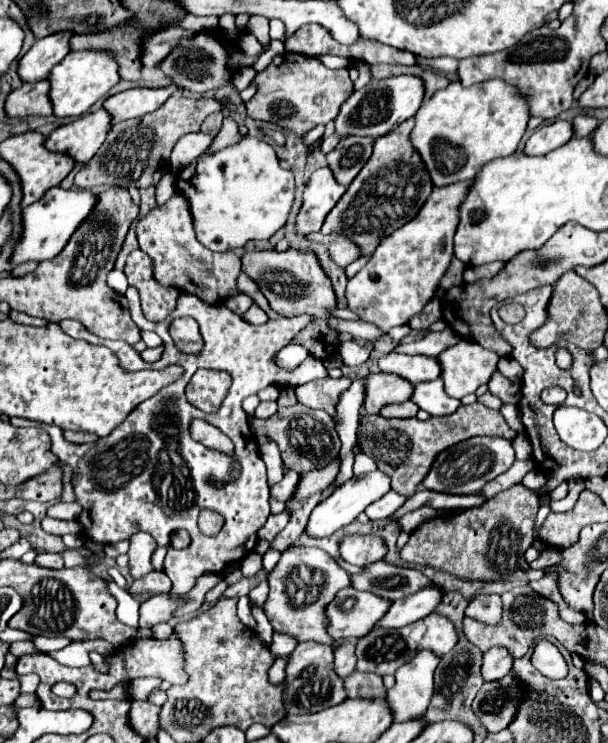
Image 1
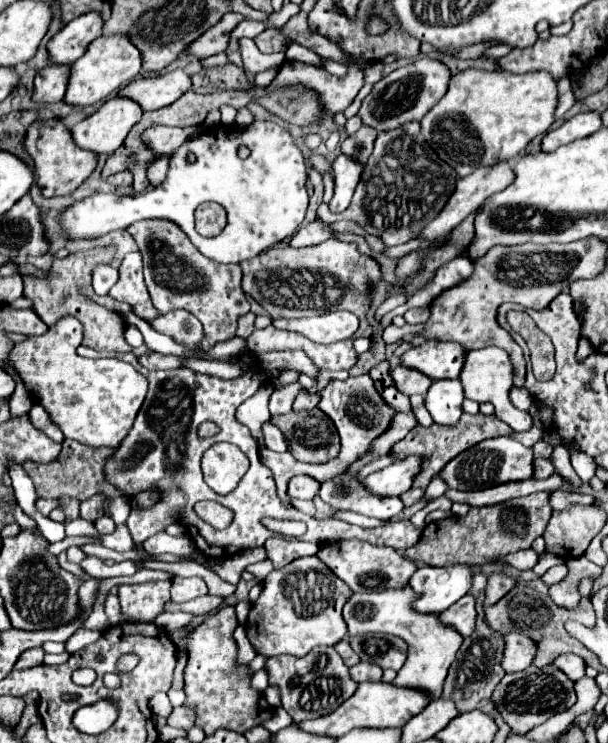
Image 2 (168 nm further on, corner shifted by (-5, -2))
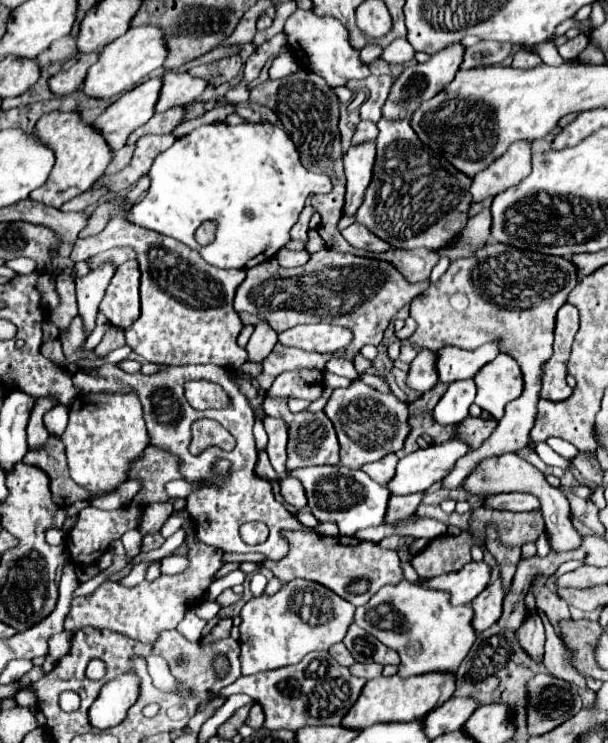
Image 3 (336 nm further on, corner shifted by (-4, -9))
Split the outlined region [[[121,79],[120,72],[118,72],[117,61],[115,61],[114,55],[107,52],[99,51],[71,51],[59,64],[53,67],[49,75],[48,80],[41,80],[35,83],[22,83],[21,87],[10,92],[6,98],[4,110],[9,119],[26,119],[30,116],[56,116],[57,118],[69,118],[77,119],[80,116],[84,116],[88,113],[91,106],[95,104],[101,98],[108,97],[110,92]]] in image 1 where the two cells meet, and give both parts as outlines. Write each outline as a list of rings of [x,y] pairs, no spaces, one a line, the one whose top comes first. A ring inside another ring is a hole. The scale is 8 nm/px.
[[[89,50],[69,52],[59,64],[53,67],[49,75],[48,97],[52,105],[52,115],[60,119],[69,118],[69,116],[77,119],[80,116],[84,116],[95,102],[101,100],[101,98],[108,97],[108,92],[119,82],[119,79],[121,79],[120,72],[118,72],[117,61],[115,61],[112,53]]]
[[[49,79],[35,83],[22,83],[21,87],[10,92],[4,110],[9,119],[26,119],[30,116],[52,116],[49,101]]]

